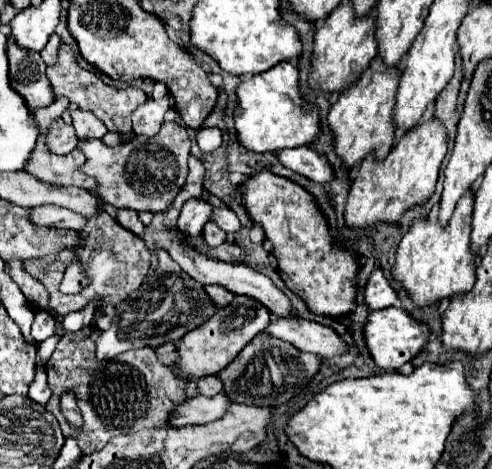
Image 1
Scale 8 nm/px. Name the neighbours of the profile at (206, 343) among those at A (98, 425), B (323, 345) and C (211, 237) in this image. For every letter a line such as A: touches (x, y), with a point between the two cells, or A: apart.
A: touches (179, 375)
B: touches (268, 324)
C: apart

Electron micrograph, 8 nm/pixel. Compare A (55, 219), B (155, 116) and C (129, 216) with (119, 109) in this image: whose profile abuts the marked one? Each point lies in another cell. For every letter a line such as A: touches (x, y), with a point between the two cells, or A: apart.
A: apart
B: touches (132, 112)
C: apart

